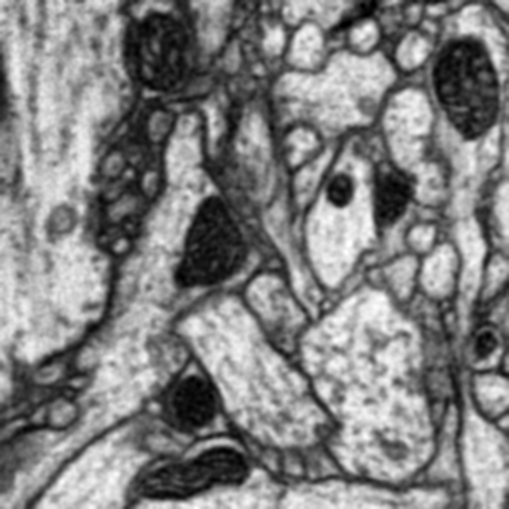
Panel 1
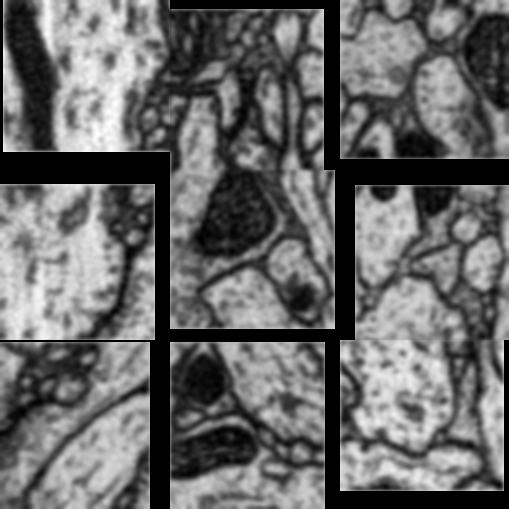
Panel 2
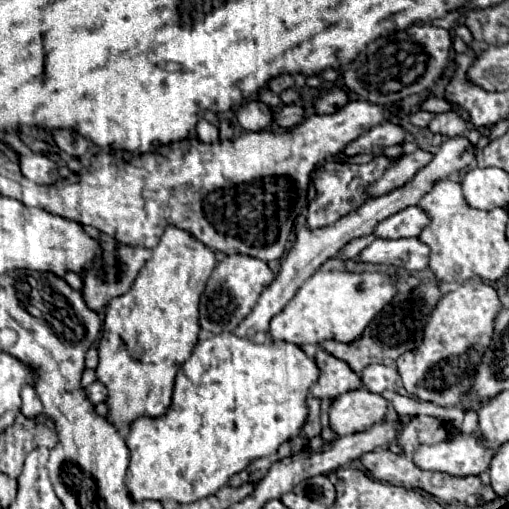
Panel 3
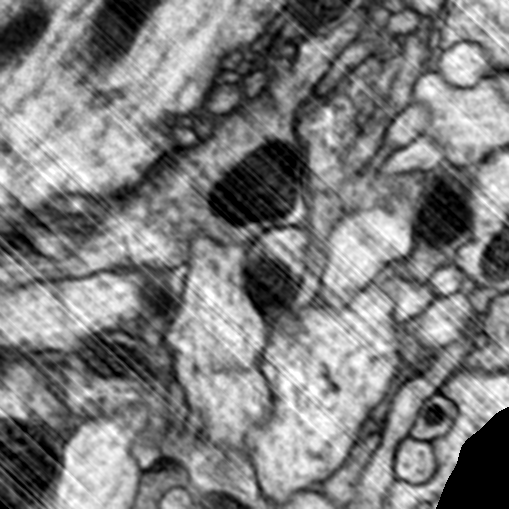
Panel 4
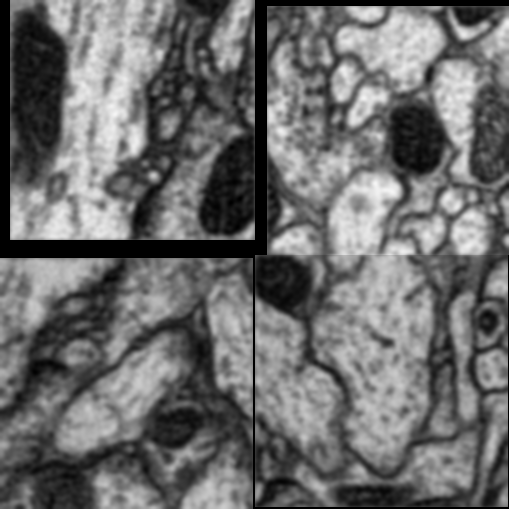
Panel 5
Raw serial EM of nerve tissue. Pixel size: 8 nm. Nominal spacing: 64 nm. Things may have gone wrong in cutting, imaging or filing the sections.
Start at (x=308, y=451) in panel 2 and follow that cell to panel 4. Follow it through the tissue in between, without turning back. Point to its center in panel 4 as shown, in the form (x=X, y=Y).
(x=195, y=424)

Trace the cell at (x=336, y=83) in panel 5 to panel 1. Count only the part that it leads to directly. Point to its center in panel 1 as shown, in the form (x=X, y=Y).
(x=299, y=145)

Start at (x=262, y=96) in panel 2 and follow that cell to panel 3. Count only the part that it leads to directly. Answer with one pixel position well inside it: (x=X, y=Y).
(x=402, y=173)

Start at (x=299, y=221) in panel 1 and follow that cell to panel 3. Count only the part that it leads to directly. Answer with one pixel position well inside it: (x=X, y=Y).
(x=352, y=250)

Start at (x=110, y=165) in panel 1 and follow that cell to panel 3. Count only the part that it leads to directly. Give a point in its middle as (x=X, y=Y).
(x=277, y=85)

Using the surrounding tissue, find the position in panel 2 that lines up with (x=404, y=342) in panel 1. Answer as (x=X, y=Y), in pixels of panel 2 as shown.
(x=445, y=337)

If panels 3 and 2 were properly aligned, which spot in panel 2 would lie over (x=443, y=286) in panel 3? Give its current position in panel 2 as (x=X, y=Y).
(x=407, y=93)

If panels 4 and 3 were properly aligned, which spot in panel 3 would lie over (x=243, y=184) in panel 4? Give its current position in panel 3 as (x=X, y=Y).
(x=239, y=202)

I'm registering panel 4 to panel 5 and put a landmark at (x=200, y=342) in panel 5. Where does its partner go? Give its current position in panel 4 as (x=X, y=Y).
(x=171, y=296)

